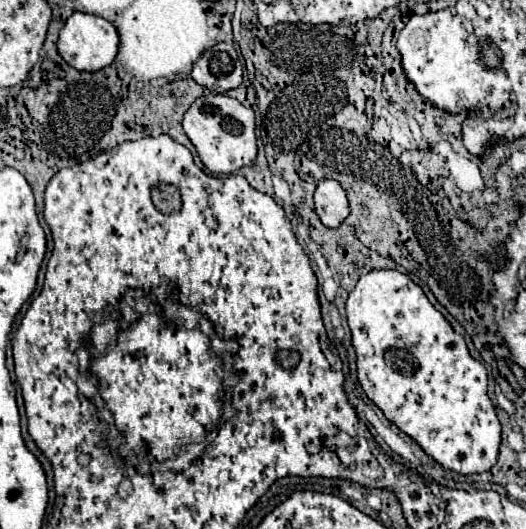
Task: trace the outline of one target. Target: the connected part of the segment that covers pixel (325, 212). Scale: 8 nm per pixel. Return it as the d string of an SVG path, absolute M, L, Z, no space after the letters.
M325 178L315 190L315 210L321 222L329 228L337 228L349 216L347 192L337 180Z

